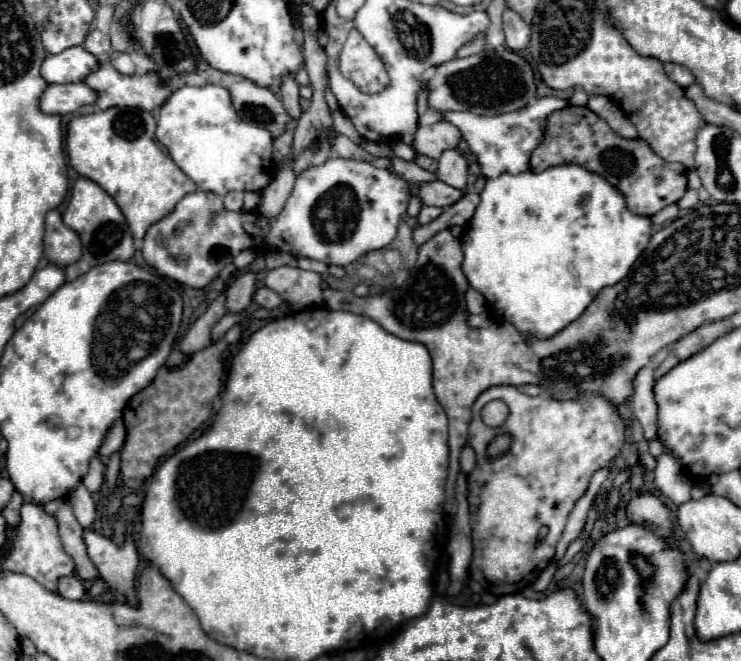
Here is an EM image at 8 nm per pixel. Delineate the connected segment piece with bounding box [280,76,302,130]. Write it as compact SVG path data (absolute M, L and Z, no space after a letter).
M290 76L284 80L284 84L280 86L280 98L282 98L282 104L286 106L286 112L290 114L290 118L294 118L294 130L296 130L296 122L302 114L302 108L300 108L300 96L298 96L298 84L296 80Z

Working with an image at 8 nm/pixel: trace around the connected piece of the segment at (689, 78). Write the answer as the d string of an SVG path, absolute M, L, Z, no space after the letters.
M668 62L668 64L666 64L666 74L668 74L670 80L674 80L674 82L676 82L678 86L682 86L682 88L694 84L694 76L692 76L692 72L690 72L686 66L678 66L678 64Z

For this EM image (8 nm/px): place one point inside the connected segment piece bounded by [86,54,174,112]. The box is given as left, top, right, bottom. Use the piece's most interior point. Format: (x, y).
(146, 92)

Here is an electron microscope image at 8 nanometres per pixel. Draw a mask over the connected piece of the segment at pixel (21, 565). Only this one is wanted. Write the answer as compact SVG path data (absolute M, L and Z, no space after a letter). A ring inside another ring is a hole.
M24 502L20 516L22 524L12 532L12 546L6 554L2 570L28 574L50 592L56 592L58 578L74 572L74 560L62 550L62 542L58 538L58 522L54 522L54 518L50 518L50 514L46 514L46 510L42 510L36 502Z

